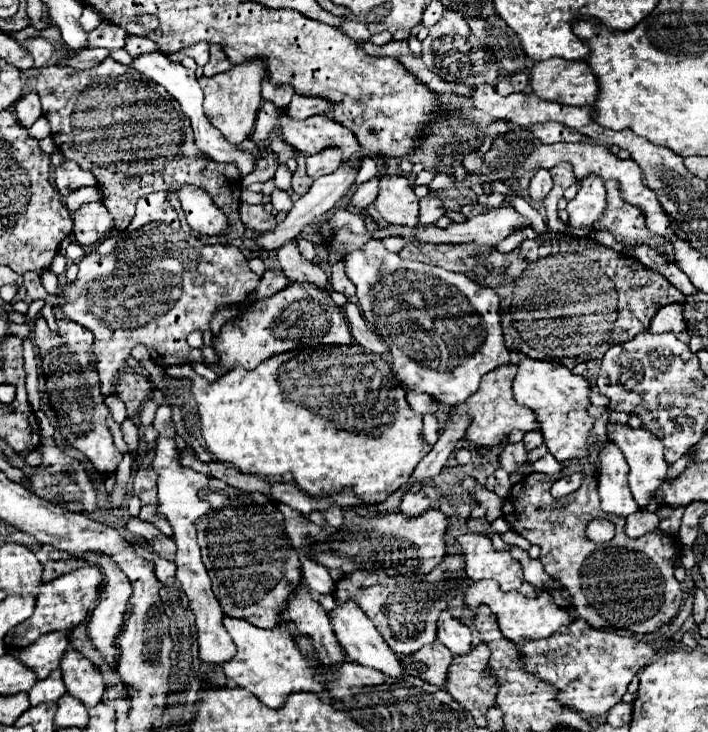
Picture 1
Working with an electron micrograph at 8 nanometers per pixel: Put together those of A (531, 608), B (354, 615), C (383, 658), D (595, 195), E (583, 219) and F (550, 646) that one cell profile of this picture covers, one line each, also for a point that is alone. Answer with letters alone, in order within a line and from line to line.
A
B C
D E
F

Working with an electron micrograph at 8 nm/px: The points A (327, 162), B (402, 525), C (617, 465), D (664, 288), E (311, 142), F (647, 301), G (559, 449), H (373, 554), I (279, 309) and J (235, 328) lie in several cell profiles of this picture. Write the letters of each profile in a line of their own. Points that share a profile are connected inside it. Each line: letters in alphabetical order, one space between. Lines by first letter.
A
B H
C
D F
E
G
I J

